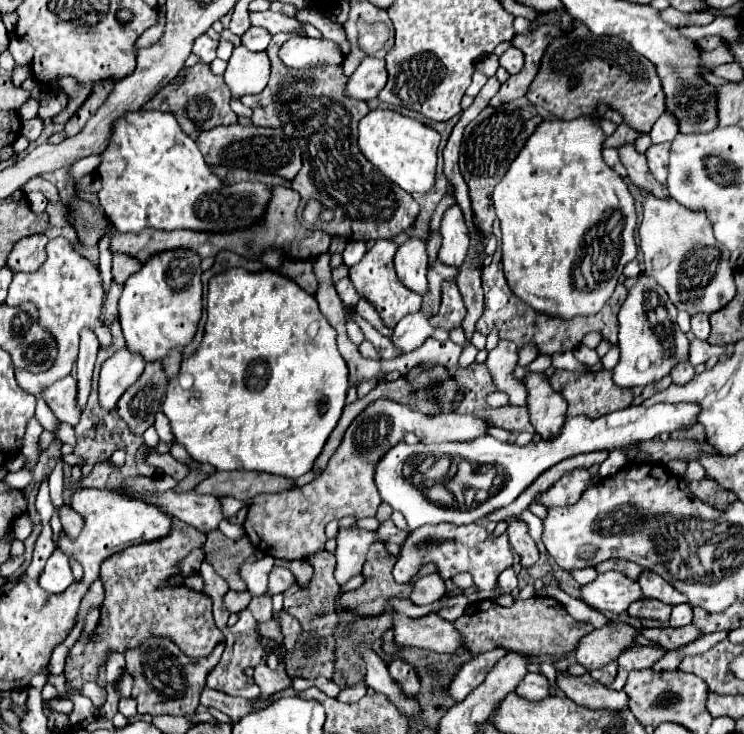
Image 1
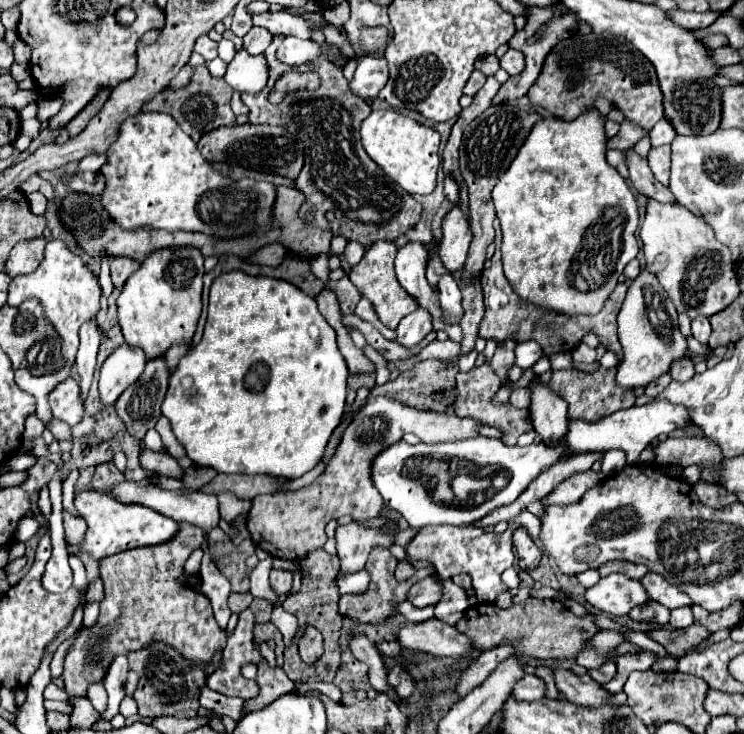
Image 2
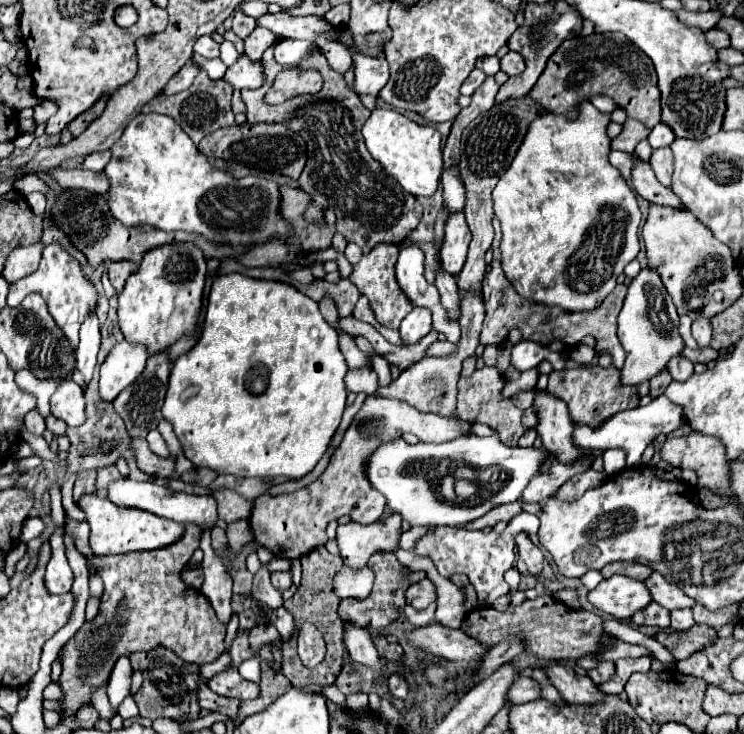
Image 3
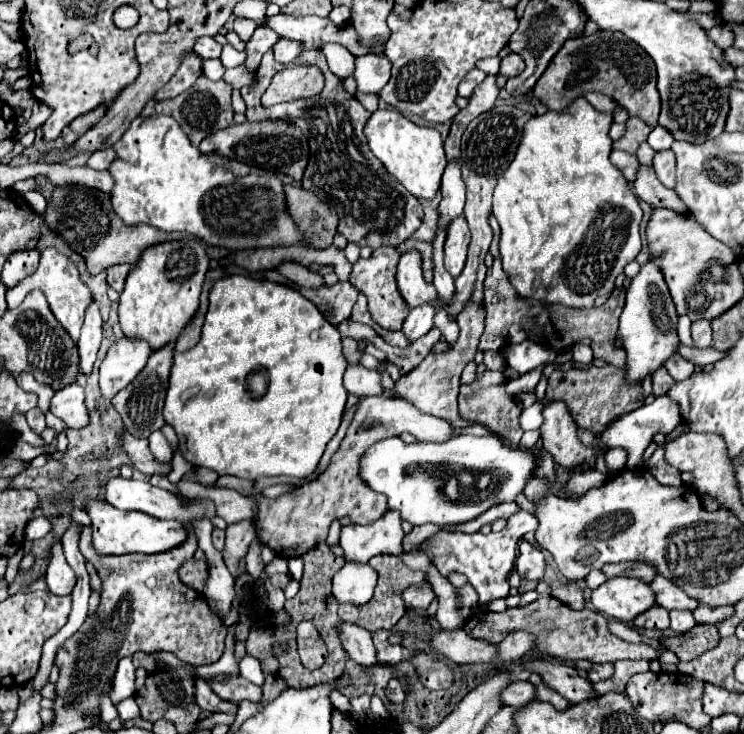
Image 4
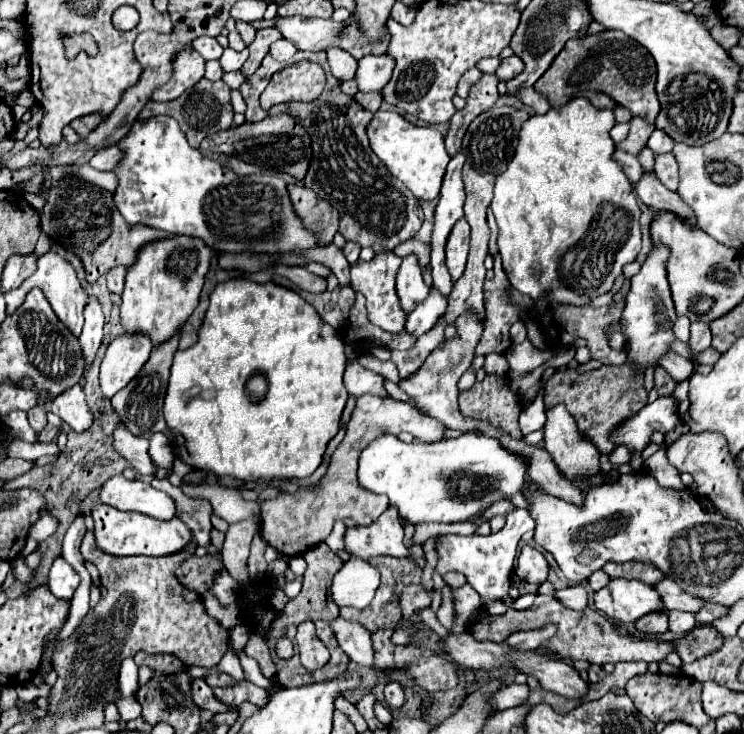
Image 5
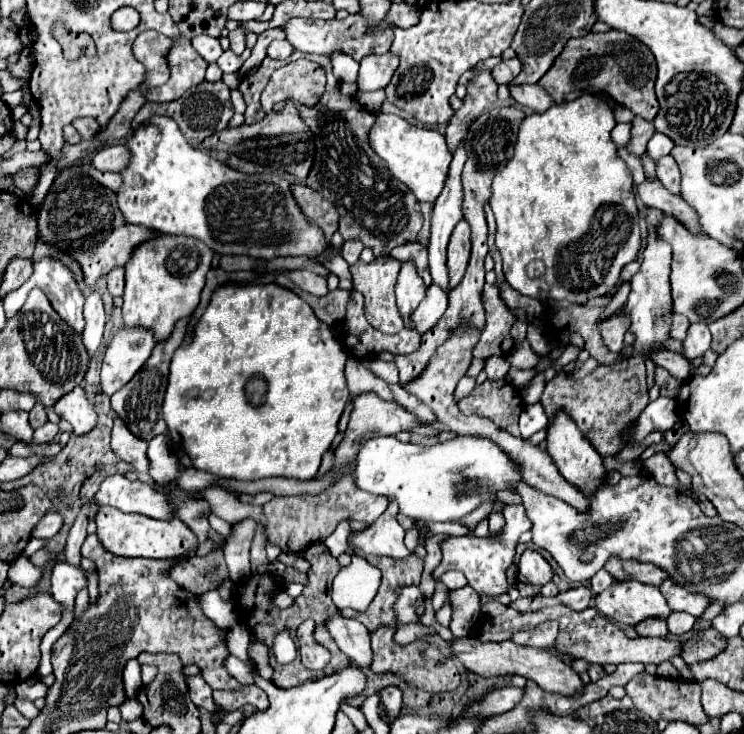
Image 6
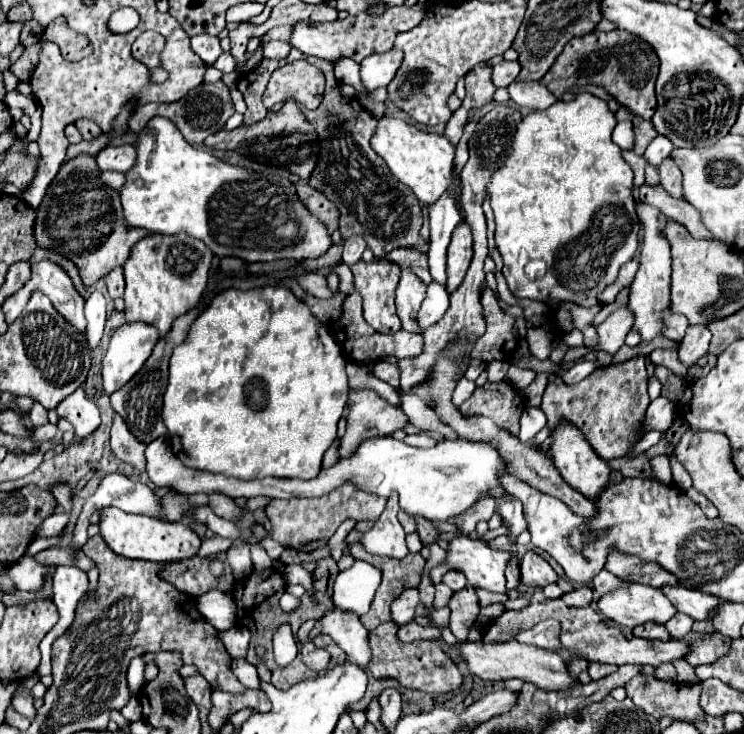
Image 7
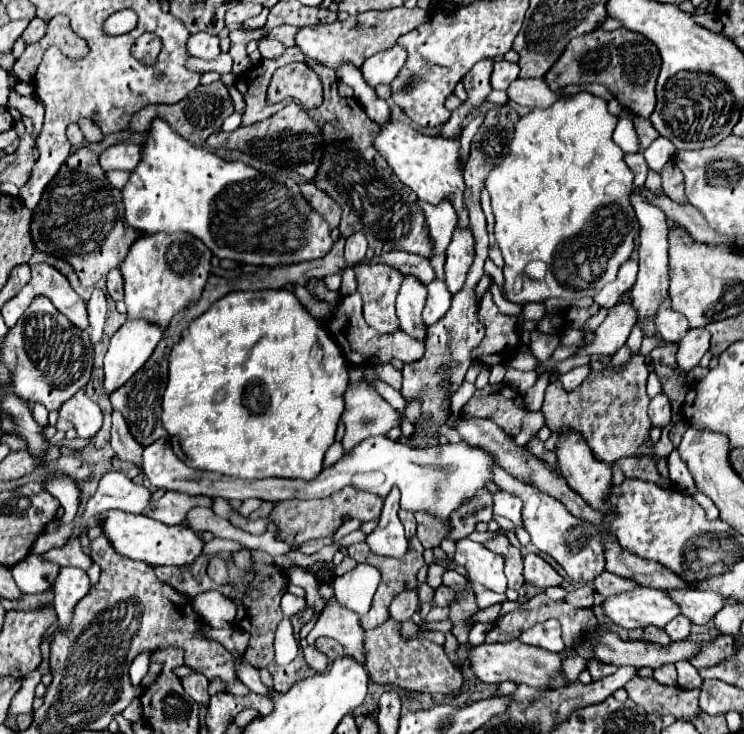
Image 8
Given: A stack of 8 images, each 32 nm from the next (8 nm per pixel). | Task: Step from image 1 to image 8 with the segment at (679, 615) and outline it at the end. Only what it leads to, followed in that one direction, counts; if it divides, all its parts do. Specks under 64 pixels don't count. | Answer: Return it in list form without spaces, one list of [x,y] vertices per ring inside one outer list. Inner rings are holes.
[[[684,614],[676,616],[676,620],[670,620],[666,624],[666,632],[668,632],[670,640],[684,640],[684,638],[688,638],[690,628],[692,628],[692,622]]]

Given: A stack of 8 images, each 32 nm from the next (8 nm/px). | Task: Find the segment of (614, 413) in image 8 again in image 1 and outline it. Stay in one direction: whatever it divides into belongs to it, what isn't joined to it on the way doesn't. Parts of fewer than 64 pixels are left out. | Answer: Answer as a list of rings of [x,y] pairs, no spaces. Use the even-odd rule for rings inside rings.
[[[554,370],[554,374],[550,376],[550,384],[568,402],[568,410],[566,410],[568,418],[570,416],[578,416],[578,414],[586,414],[586,416],[598,418],[602,414],[610,414],[614,410],[628,408],[632,398],[634,398],[630,388],[618,388],[612,382],[612,376],[610,376],[608,370],[600,370],[600,372],[596,372],[596,376],[574,374],[574,372],[566,372],[566,370]]]

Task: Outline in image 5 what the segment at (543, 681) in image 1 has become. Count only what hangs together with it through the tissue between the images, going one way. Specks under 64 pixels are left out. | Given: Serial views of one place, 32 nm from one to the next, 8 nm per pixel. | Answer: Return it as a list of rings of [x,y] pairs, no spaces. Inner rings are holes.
[[[510,684],[510,686],[504,686],[496,692],[496,698],[492,700],[492,704],[498,708],[498,710],[504,710],[504,708],[514,708],[514,706],[520,706],[526,702],[526,698],[530,696],[530,688],[528,684]]]

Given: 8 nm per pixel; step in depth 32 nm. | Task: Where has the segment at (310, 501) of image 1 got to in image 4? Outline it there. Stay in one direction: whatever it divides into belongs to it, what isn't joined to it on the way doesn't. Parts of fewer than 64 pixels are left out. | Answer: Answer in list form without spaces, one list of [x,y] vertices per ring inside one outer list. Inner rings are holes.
[[[366,396],[360,402],[352,424],[324,474],[320,474],[314,482],[304,484],[294,492],[282,494],[278,498],[258,498],[258,512],[254,516],[258,540],[264,546],[272,548],[276,556],[298,558],[304,552],[312,550],[316,544],[326,542],[328,526],[332,520],[338,520],[342,516],[352,518],[354,524],[372,524],[374,520],[378,520],[388,508],[386,498],[378,492],[372,492],[368,484],[360,480],[360,456],[364,456],[370,444],[376,444],[378,440],[384,440],[388,436],[400,436],[402,432],[414,434],[420,442],[444,442],[456,436],[456,428],[452,428],[452,424],[436,416],[422,414],[418,408],[406,404],[400,398]]]

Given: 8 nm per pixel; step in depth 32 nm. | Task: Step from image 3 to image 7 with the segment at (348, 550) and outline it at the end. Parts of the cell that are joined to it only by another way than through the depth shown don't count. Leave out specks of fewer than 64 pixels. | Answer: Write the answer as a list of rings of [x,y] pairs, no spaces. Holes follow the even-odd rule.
[[[392,494],[388,498],[386,510],[382,512],[382,516],[374,522],[374,526],[364,532],[358,540],[358,544],[364,546],[366,552],[370,554],[378,554],[378,556],[390,556],[390,558],[404,558],[408,554],[406,542],[404,542],[404,528],[400,526],[398,518],[398,496]]]

